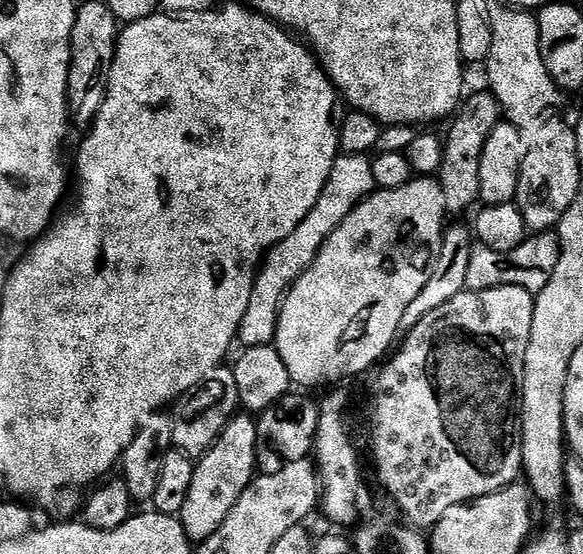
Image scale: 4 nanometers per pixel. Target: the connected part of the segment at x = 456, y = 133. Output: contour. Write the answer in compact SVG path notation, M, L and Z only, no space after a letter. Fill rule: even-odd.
M488 90L478 92L463 101L451 121L451 128L443 141L442 166L438 181L444 192L445 208L449 215L460 214L480 200L480 159L489 136L501 123L501 106Z

